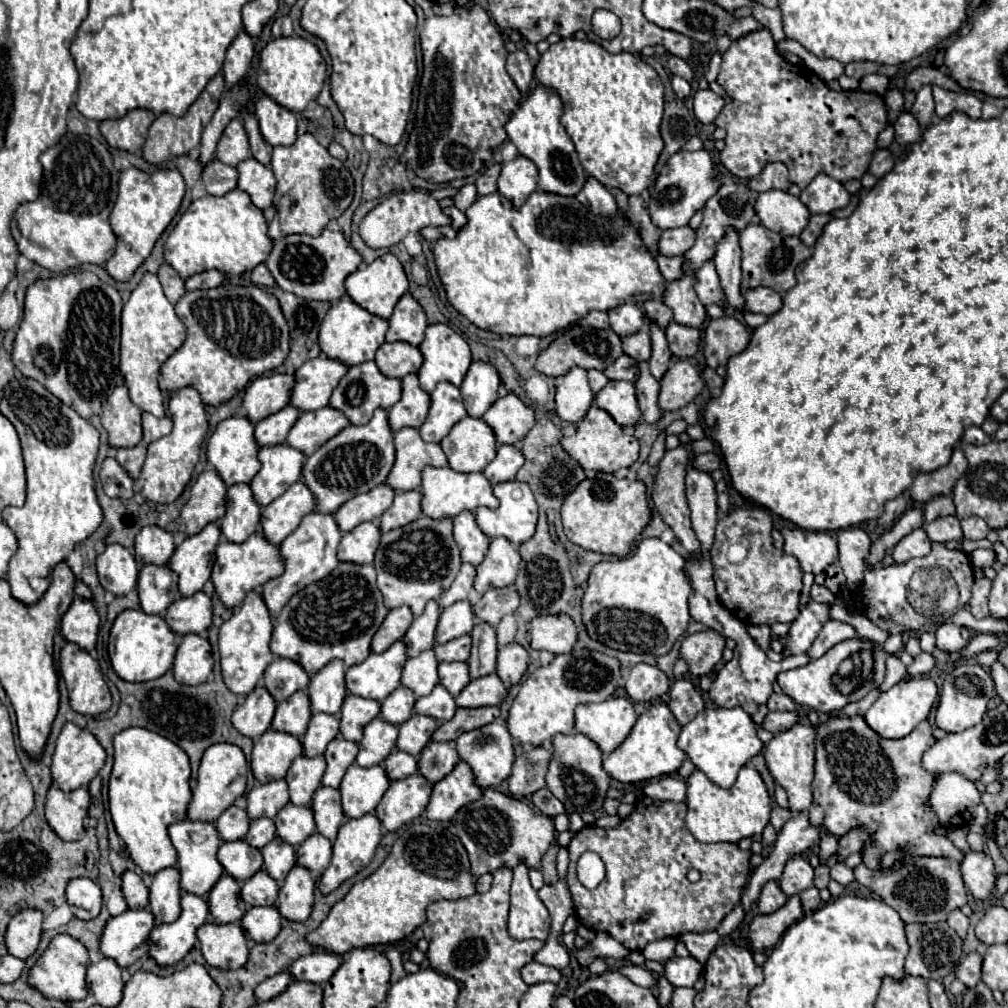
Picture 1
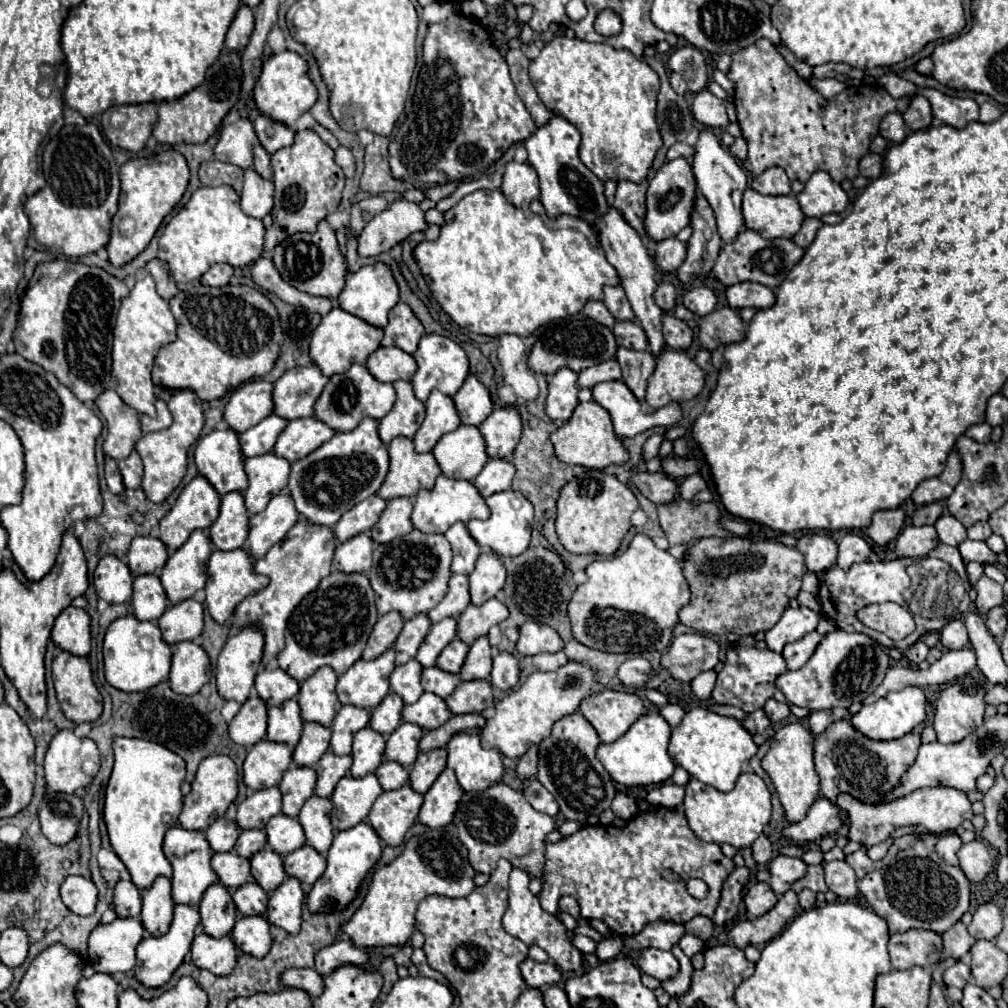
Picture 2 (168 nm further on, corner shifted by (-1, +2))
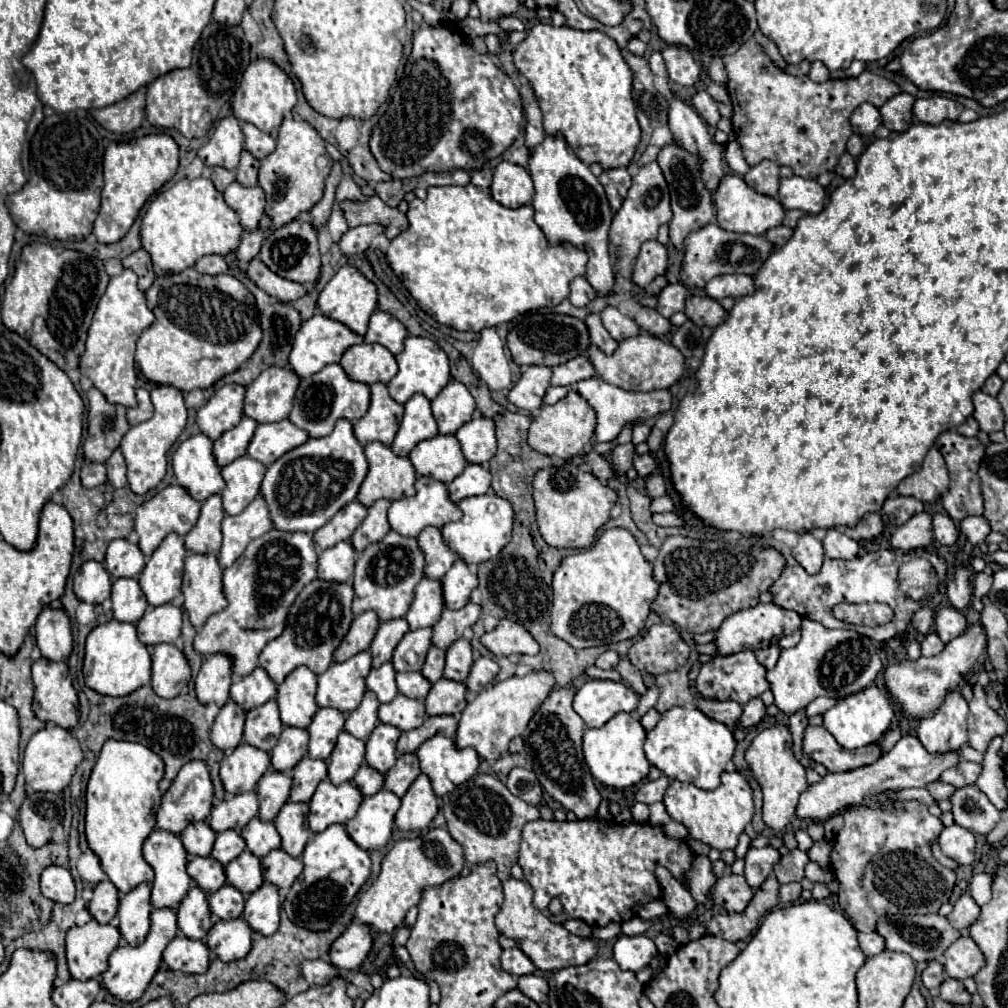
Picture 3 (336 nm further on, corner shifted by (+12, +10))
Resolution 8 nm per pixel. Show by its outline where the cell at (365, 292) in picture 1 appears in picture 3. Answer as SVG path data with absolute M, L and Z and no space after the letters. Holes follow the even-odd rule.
M344 266L330 278L330 282L318 294L318 308L324 316L330 316L332 320L346 324L358 336L364 336L368 328L368 320L376 310L376 298L378 298L376 286L370 280L366 280L356 268Z

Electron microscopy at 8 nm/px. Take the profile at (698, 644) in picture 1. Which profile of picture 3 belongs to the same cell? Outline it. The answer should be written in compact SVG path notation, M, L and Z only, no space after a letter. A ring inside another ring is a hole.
M656 624L646 630L628 650L628 660L648 674L672 672L686 664L690 648L674 626Z

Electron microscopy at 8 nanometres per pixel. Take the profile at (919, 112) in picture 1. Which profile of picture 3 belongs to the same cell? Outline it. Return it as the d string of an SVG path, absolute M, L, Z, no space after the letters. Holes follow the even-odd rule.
M900 92L898 96L890 98L882 108L882 124L892 132L906 132L906 128L912 124L912 104L914 96Z

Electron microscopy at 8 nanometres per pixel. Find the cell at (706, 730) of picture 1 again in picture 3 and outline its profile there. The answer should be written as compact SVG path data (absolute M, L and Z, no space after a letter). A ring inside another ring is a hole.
M670 708L662 714L656 728L648 732L644 742L644 752L652 766L662 770L668 778L694 784L702 790L718 788L720 774L732 758L734 748L736 740L732 732L724 724L704 716L698 708Z

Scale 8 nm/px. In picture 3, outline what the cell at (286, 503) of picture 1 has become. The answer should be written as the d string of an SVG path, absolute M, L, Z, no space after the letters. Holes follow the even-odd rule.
M262 496L254 498L244 512L238 516L224 516L222 520L222 548L218 552L218 562L222 568L234 564L234 560L246 550L246 546L264 536L272 526L268 506Z

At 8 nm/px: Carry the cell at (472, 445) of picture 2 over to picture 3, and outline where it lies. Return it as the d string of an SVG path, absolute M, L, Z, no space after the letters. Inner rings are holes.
M434 436L414 446L410 462L418 476L430 476L450 484L466 466L466 458L454 436Z

